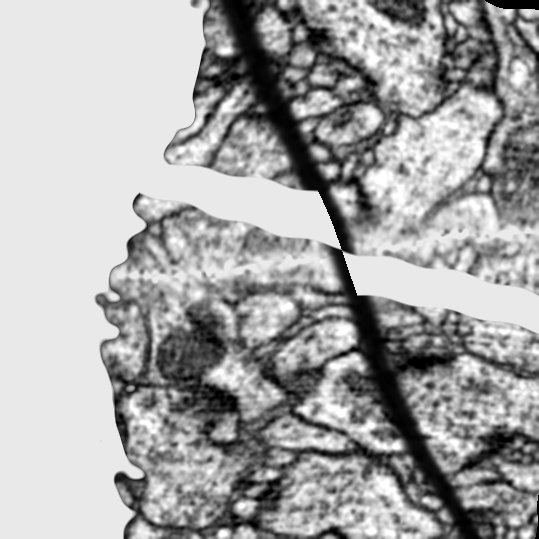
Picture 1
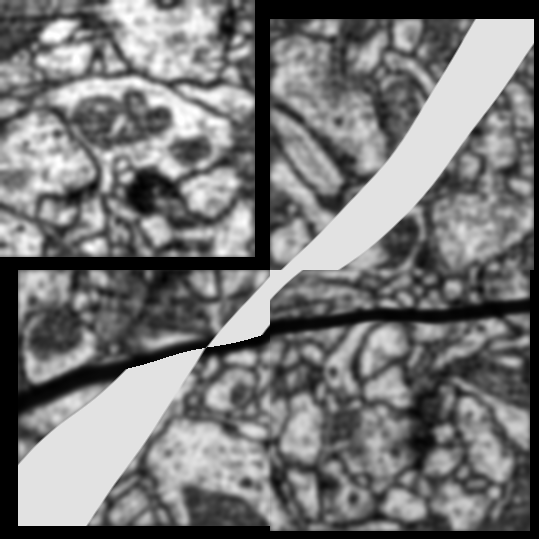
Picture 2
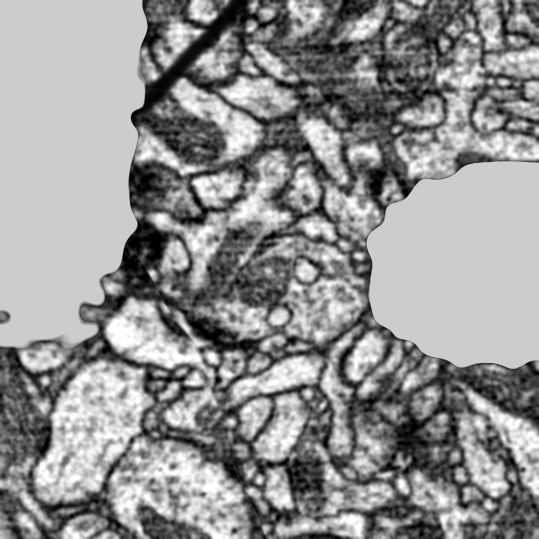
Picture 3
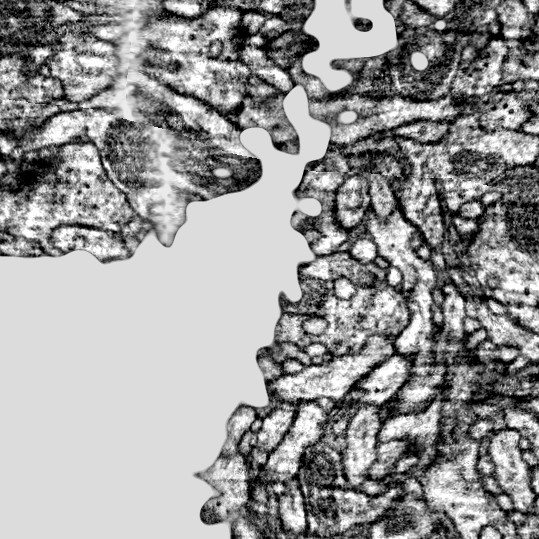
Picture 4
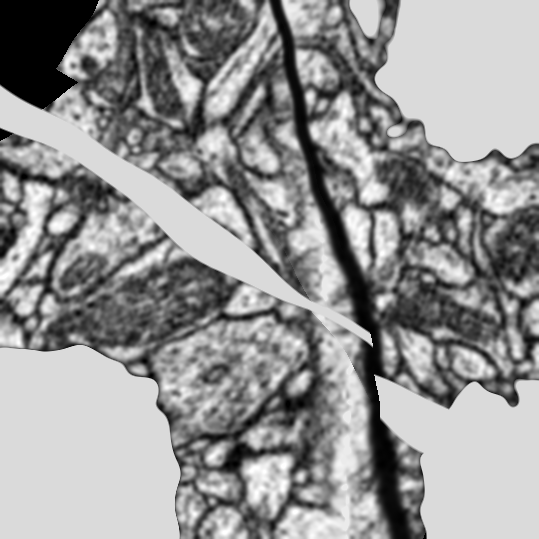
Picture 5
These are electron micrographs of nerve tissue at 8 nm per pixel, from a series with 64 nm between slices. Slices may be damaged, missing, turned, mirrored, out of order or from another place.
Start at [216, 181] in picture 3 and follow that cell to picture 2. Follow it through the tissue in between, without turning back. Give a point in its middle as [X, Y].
[207, 195]

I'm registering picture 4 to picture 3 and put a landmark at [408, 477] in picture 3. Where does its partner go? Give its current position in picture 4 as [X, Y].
[426, 486]

